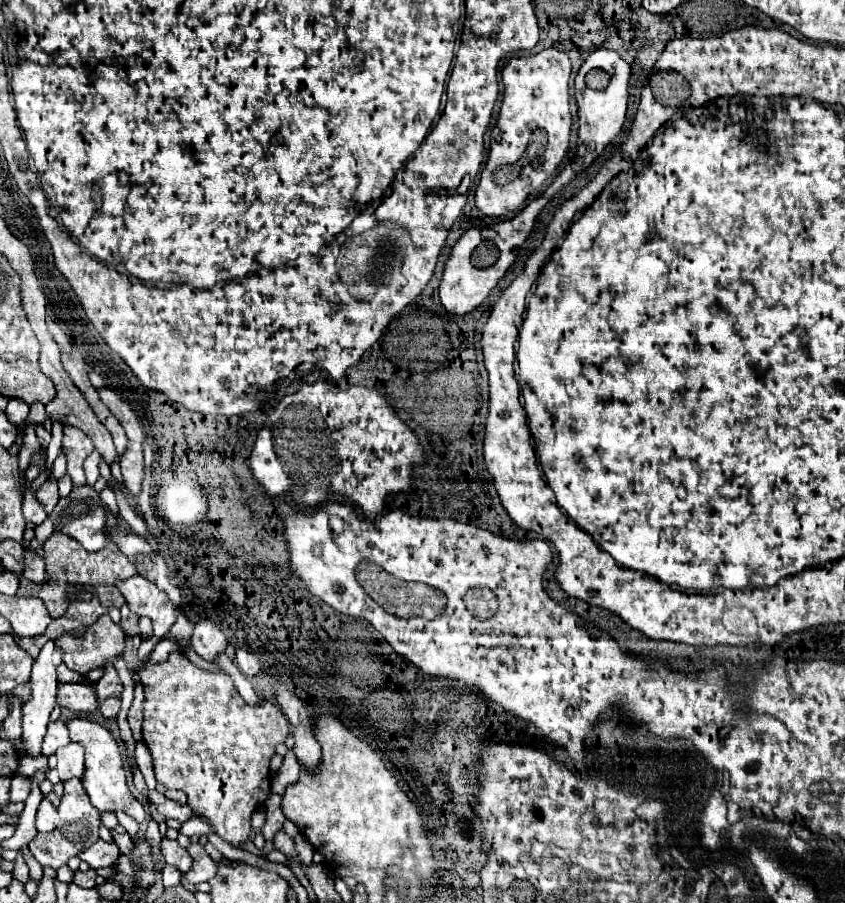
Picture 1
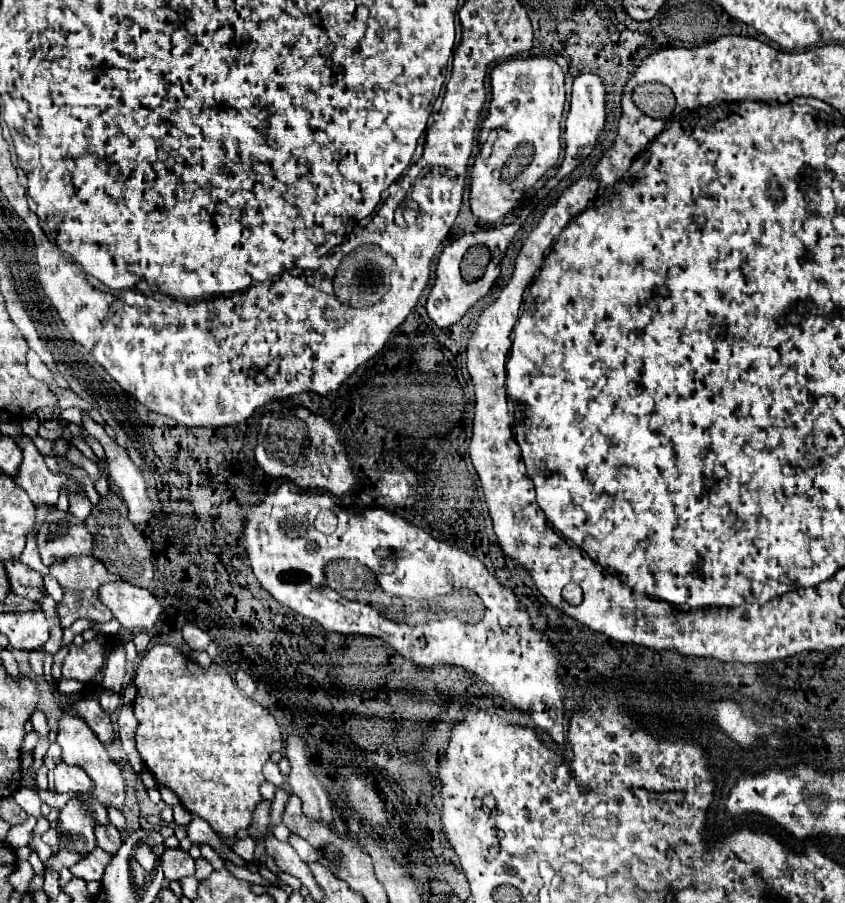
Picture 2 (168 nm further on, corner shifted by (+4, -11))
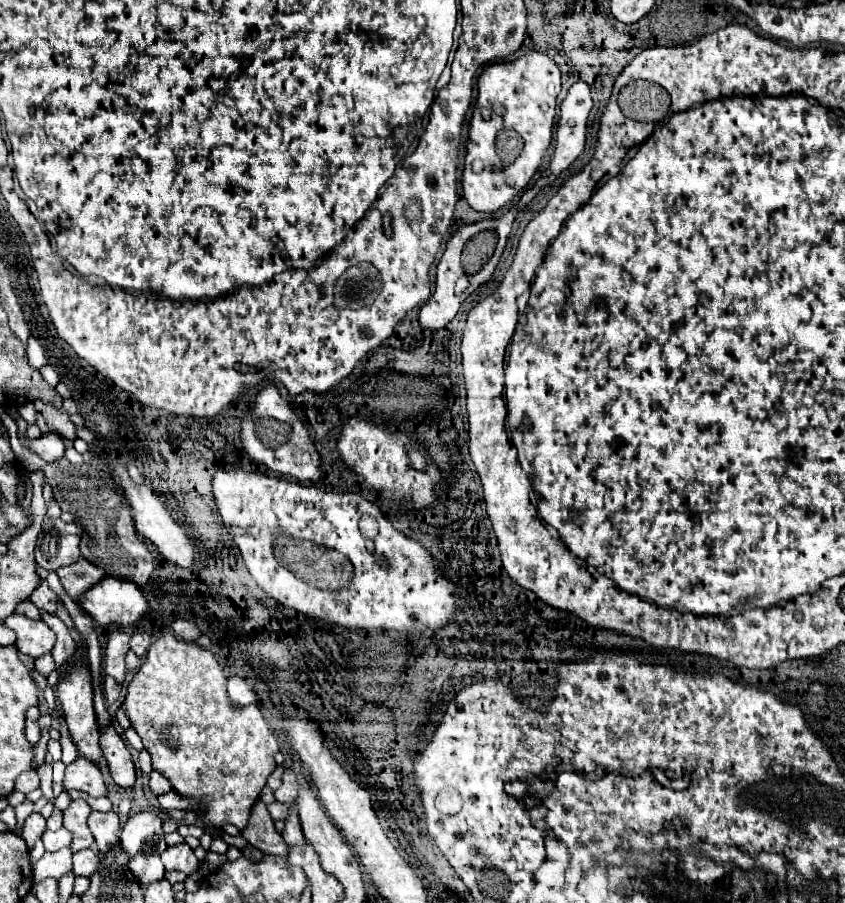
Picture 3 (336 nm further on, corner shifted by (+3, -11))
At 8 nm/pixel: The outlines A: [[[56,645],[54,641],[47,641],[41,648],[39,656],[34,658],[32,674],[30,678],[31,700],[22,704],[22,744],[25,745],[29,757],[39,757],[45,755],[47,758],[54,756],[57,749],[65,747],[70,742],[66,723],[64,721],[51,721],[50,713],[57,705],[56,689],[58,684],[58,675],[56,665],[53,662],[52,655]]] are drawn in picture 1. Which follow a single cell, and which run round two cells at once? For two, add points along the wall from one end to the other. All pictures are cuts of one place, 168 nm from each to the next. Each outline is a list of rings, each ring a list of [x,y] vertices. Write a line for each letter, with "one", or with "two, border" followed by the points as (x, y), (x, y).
A: two, border (49, 722), (41, 744), (42, 754)

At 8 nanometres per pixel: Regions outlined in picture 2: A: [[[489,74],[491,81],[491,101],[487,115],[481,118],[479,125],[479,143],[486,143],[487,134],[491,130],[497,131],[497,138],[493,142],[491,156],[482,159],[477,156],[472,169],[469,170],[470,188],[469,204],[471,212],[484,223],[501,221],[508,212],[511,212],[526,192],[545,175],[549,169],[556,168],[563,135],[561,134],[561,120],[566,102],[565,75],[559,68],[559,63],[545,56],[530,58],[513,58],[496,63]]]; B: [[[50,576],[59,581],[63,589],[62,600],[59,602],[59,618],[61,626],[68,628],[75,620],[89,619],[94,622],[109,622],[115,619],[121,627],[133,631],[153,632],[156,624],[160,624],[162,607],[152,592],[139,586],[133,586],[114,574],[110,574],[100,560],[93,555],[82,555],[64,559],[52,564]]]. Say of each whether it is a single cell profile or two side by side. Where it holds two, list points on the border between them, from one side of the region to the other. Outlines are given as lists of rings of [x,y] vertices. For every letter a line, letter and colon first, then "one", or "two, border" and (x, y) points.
A: one
B: two, border (120, 579), (103, 583), (97, 590), (98, 599), (113, 617)

